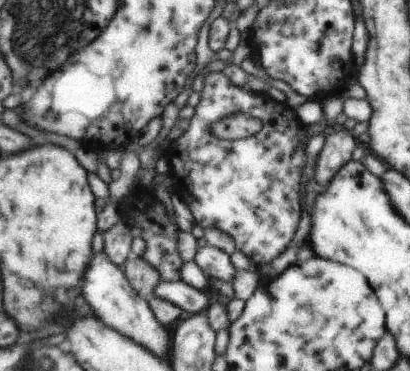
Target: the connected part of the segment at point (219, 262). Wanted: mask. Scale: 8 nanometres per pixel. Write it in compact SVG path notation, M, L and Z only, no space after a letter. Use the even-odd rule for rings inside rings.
M209 244L200 248L195 262L203 267L209 276L217 280L234 282L238 272L233 264L232 256L223 252L221 248L215 248Z

